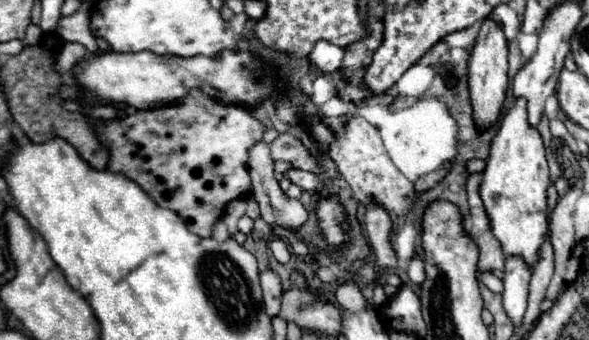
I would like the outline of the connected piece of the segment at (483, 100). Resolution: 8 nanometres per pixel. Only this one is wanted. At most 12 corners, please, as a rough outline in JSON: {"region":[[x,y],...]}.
{"region":[[480,25],[468,65],[472,117],[490,129],[508,89],[508,41]]}

